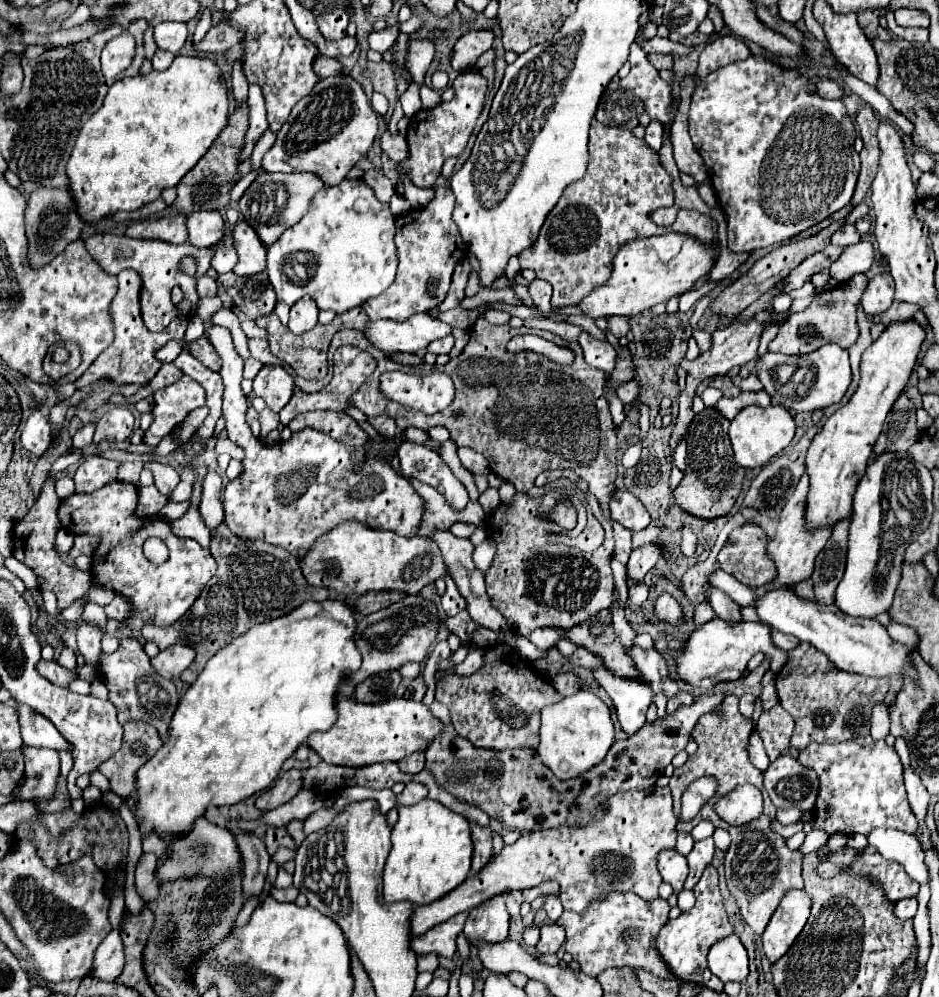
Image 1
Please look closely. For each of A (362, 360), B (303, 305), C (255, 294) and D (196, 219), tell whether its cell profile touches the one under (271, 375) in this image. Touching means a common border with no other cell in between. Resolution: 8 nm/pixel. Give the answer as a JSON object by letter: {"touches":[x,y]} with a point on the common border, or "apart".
{"A":{"touches":[287,403]},"B":"apart","C":"apart","D":"apart"}

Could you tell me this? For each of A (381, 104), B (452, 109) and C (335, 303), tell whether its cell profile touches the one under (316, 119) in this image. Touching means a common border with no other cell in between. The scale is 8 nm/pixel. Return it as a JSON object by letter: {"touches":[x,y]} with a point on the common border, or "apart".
{"A":{"touches":[372,107]},"B":"apart","C":{"touches":[335,183]}}

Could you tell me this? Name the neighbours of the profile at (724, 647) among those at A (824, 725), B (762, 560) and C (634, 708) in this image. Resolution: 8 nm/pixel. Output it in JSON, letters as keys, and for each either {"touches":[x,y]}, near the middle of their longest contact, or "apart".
{"A":{"touches":[784,664]},"B":"apart","C":"apart"}

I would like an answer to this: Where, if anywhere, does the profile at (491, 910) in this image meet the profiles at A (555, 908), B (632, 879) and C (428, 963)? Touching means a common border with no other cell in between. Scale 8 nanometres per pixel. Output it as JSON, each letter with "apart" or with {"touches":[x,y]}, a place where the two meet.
{"A":"apart","B":{"touches":[487,900]},"C":"apart"}

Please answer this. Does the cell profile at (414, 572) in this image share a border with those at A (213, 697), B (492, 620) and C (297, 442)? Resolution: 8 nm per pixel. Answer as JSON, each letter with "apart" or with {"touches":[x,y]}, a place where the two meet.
{"A":{"touches":[343,596]},"B":{"touches":[449,572]},"C":{"touches":[363,524]}}

